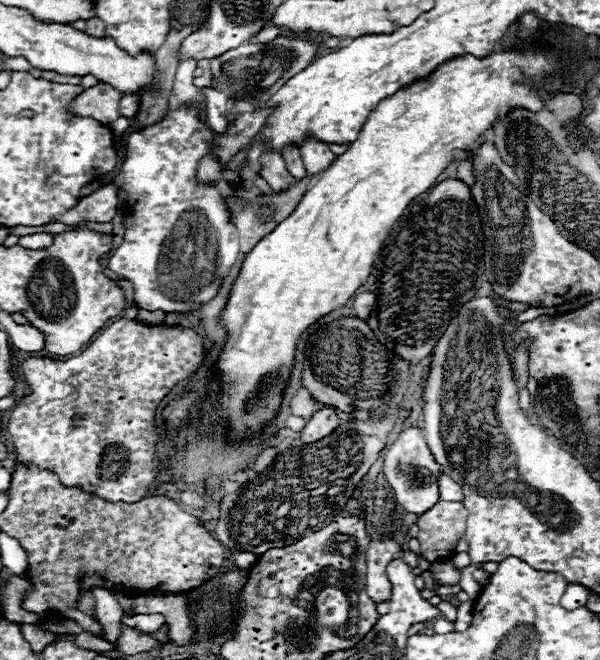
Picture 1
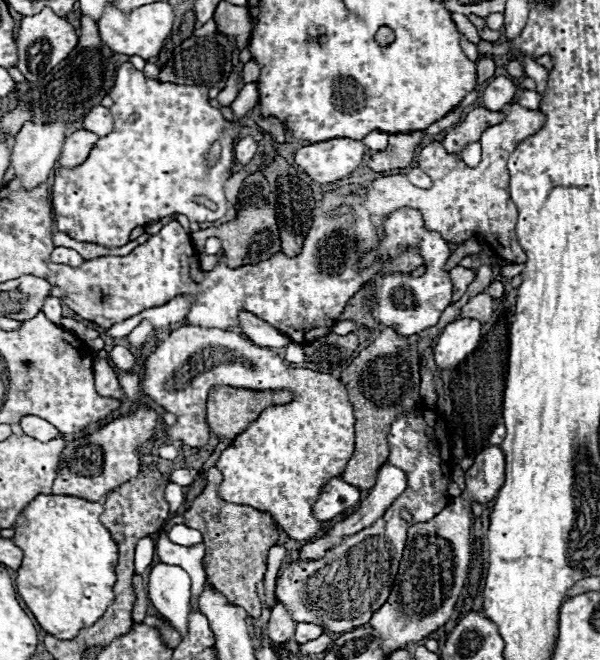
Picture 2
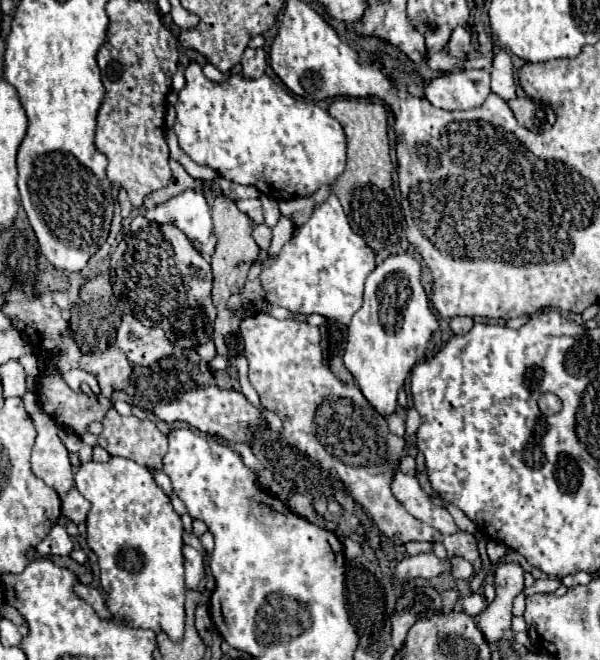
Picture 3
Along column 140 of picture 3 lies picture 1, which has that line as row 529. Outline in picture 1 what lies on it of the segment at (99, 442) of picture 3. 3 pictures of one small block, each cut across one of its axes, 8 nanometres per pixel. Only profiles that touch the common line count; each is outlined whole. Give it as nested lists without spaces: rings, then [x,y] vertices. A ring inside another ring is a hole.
[[[440,500],[418,518],[418,540],[422,556],[432,562],[454,556],[454,548],[466,530],[468,510],[460,502]]]

